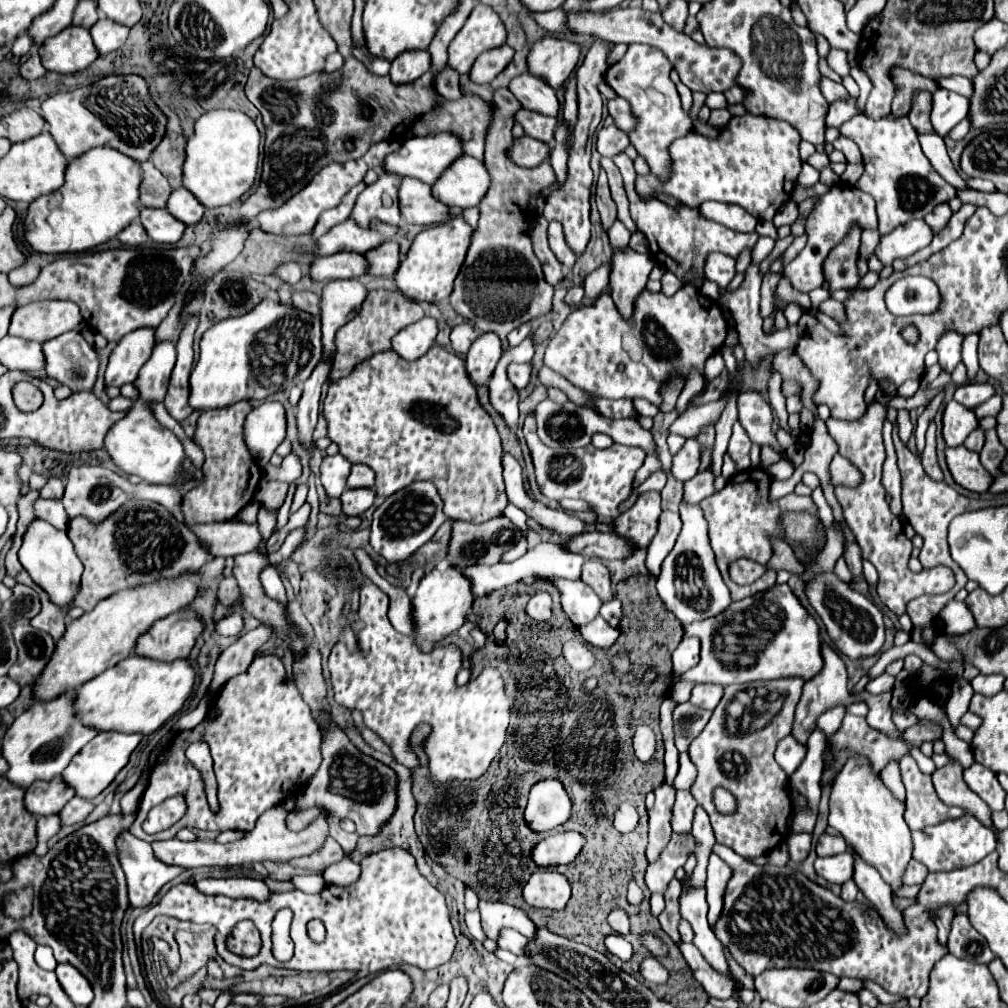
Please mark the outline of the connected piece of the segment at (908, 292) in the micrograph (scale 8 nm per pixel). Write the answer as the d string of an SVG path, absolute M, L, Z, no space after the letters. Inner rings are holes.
M912 276L895 282L889 288L885 302L893 316L933 314L939 310L941 294L933 280L925 276Z

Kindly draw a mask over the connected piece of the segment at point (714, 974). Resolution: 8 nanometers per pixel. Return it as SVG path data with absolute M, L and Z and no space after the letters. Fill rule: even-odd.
M681 942L679 948L681 948L681 954L685 956L687 964L689 964L691 970L693 970L695 980L705 988L705 992L707 992L709 996L721 998L721 1000L733 998L735 982L733 982L727 974L717 972L717 970L701 956L701 952L697 950L695 944L685 944L685 942Z

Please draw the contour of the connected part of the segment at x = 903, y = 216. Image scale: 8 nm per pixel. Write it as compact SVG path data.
M855 116L841 126L841 134L851 138L863 154L865 172L855 186L873 194L881 234L888 234L911 218L923 218L939 202L949 202L955 196L955 188L935 172L931 162L921 152L917 132L909 124L909 118L885 118L875 122L867 116Z

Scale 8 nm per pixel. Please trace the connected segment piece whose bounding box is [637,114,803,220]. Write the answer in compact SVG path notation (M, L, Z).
M753 114L733 116L719 128L717 138L689 132L681 140L675 140L669 148L673 156L673 176L669 184L657 184L653 174L647 174L637 176L637 190L643 196L653 196L653 190L663 190L691 208L697 208L705 200L719 200L737 204L759 220L773 220L779 206L791 198L793 180L799 176L795 172L801 172L799 142L797 132L785 126L785 122L765 120Z

